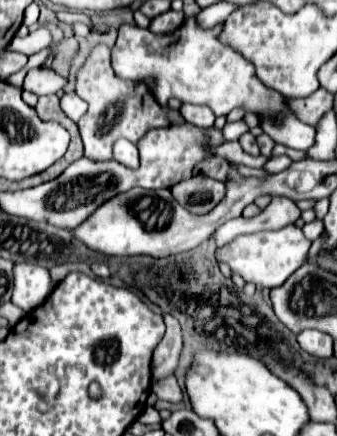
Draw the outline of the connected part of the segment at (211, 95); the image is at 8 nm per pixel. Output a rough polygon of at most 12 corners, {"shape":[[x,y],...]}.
{"shape":[[195,18],[155,36],[121,24],[113,70],[155,78],[215,116],[253,112],[273,142],[307,152],[315,128],[251,62]]}

